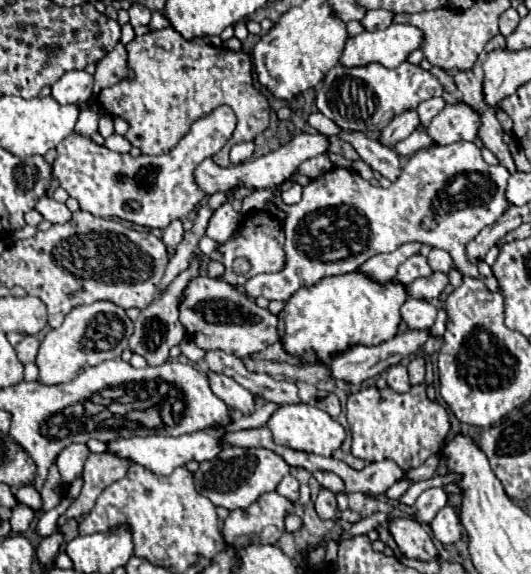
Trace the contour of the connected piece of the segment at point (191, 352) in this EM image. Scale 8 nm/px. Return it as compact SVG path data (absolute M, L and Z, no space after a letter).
M184 339L178 347L180 347L182 355L186 355L190 361L194 361L194 363L202 369L203 373L207 373L209 371L208 364L204 361L204 353L206 353L206 351L202 351L200 347L192 345L192 341L188 341L188 339Z

